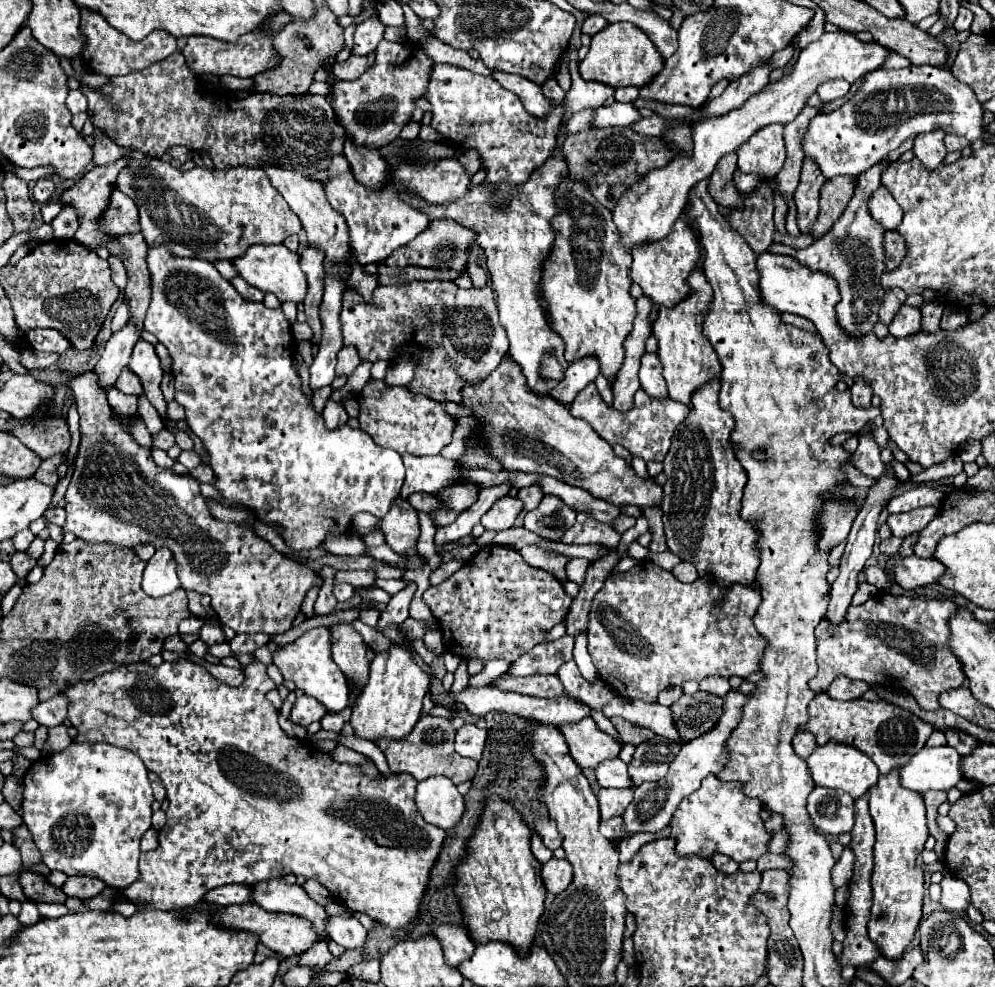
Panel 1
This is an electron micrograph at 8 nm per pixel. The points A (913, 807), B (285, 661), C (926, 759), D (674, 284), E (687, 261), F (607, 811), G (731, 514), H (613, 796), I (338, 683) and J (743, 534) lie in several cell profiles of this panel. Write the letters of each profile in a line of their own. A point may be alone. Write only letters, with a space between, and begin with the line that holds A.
A
B I
C
D E
F H
G J

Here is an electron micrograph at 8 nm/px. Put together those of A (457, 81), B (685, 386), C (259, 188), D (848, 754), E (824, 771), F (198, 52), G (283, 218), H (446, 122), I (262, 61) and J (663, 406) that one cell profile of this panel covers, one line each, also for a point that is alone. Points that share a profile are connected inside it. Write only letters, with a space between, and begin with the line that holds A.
A H
B
C G
D E
F I
J

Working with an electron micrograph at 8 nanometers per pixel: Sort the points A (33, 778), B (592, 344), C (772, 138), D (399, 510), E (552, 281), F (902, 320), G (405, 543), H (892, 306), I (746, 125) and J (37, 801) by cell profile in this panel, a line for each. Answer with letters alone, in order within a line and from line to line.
A J
B E
C
D G
F
H
I

